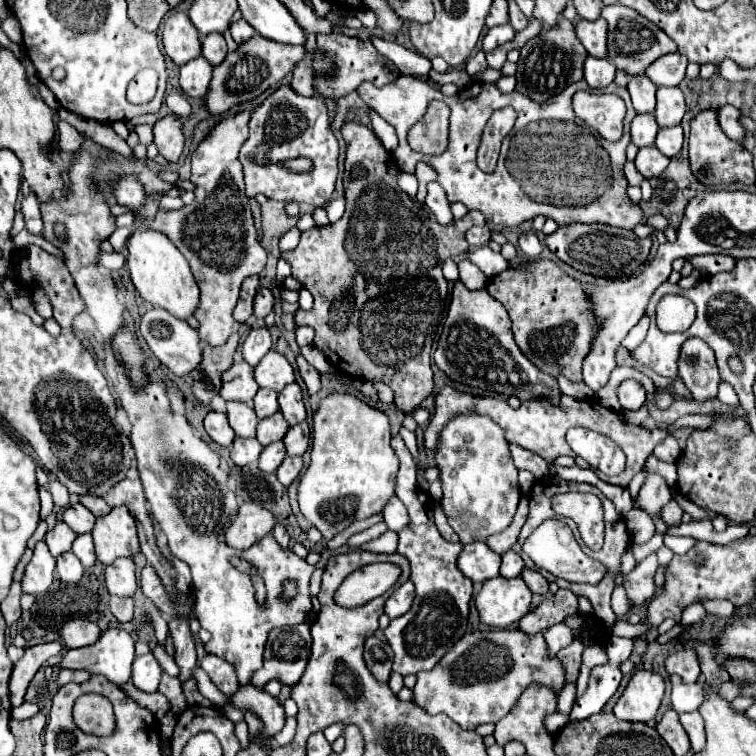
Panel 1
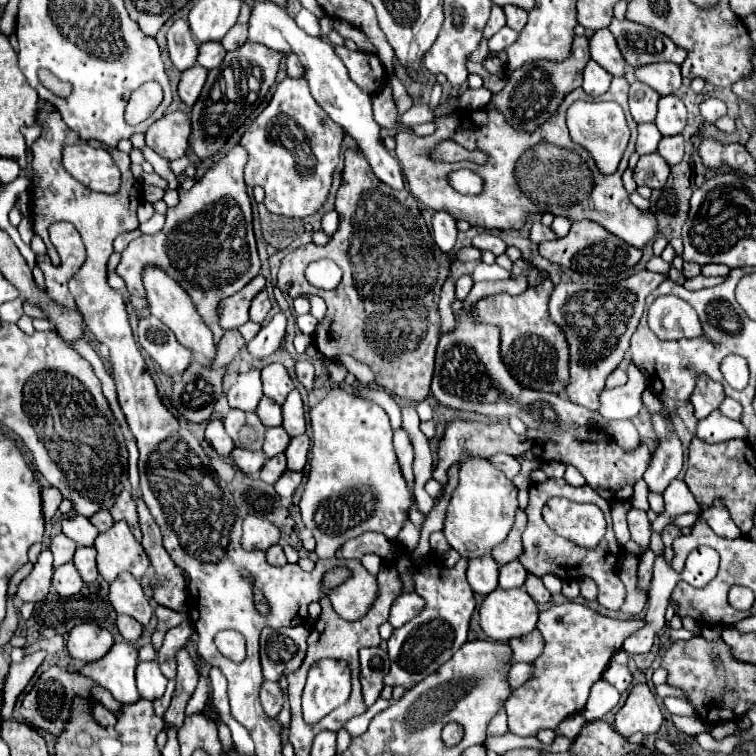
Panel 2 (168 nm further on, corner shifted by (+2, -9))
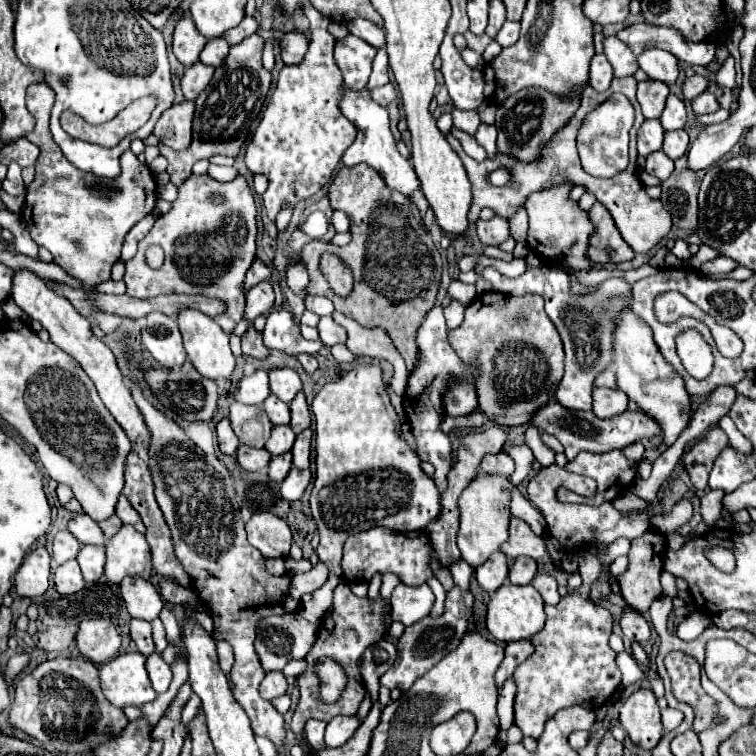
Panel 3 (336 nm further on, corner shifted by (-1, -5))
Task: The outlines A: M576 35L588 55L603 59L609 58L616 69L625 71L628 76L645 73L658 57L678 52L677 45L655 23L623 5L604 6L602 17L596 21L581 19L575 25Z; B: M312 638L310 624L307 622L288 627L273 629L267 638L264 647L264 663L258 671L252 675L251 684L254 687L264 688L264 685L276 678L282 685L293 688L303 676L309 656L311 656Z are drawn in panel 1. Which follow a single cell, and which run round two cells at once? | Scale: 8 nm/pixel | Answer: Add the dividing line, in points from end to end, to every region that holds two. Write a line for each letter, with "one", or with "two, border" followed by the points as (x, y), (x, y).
A: two, border (602, 16), (607, 24), (606, 47), (608, 57)
B: one

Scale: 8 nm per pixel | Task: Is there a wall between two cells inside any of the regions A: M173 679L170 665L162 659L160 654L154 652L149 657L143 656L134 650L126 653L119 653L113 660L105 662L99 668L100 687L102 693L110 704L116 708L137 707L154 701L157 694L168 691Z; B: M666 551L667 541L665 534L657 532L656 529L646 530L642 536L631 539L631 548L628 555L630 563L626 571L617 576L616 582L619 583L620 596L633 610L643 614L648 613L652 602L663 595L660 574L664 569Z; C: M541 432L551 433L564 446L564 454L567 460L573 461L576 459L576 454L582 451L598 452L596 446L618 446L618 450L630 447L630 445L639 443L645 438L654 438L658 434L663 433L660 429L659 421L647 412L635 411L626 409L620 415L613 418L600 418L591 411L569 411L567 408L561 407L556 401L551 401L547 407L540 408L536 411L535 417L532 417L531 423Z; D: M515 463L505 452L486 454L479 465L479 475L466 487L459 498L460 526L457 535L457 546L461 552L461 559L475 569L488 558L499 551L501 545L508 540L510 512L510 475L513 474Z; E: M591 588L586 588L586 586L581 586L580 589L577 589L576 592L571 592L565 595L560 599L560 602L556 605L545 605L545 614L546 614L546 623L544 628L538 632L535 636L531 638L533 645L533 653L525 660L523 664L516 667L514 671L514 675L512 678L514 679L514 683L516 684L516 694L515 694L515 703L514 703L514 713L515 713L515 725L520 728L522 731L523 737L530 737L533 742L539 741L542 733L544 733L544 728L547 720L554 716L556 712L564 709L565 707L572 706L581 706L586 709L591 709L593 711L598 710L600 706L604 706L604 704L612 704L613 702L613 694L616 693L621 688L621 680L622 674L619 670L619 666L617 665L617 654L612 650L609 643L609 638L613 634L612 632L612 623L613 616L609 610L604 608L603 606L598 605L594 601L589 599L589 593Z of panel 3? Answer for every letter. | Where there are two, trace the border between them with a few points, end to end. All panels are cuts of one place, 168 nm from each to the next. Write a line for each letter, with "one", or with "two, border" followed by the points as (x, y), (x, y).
A: two, border (147, 657), (144, 662), (145, 670), (151, 686), (157, 693)
B: one
C: one
D: two, border (480, 472), (499, 473), (509, 476)
E: one

